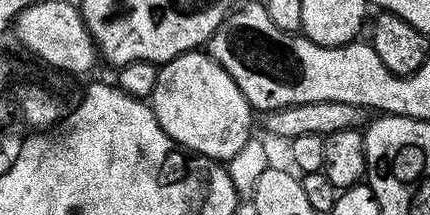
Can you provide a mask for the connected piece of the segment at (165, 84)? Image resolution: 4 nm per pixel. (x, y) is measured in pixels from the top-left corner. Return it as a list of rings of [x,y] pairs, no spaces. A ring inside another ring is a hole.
[[[197,50],[187,52],[170,62],[159,65],[156,74],[156,85],[150,97],[152,113],[158,118],[162,130],[172,139],[173,145],[180,144],[189,153],[205,156],[211,160],[227,162],[234,158],[242,146],[246,144],[249,137],[253,135],[252,116],[254,109],[248,105],[248,100],[238,90],[234,78],[222,70],[222,66],[213,56],[209,56],[207,51]]]

